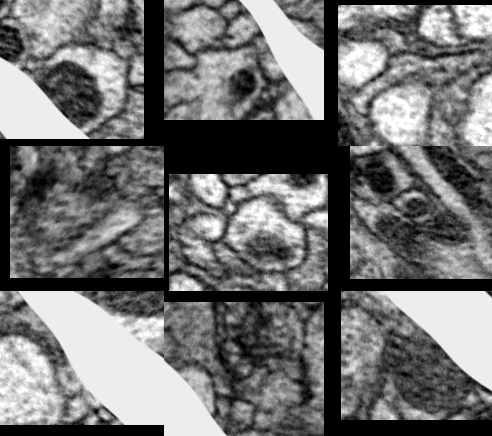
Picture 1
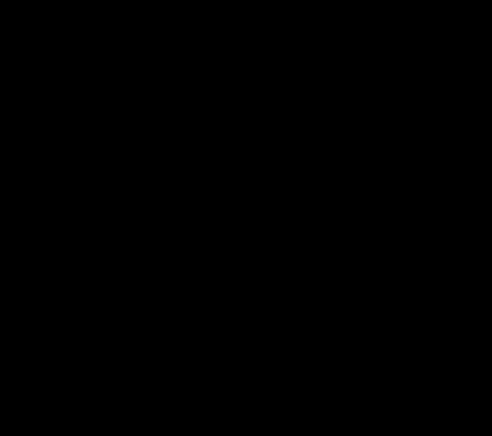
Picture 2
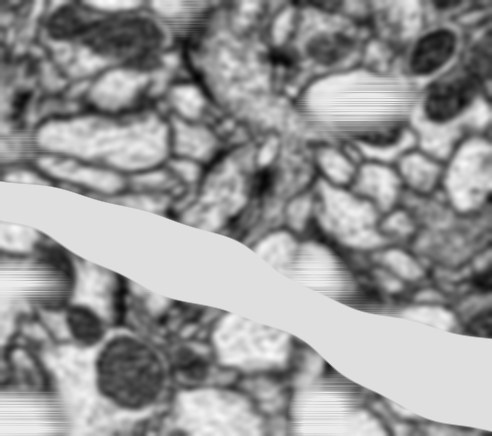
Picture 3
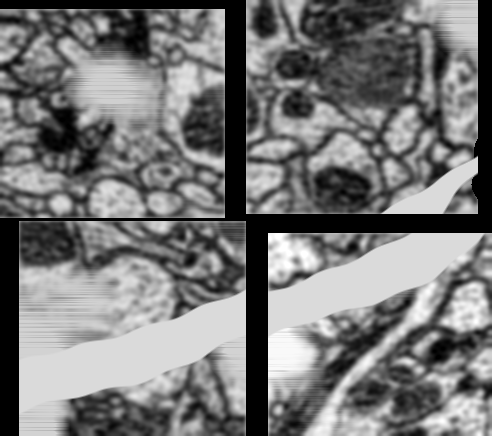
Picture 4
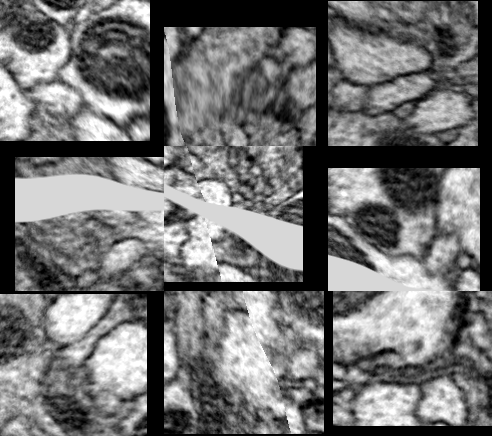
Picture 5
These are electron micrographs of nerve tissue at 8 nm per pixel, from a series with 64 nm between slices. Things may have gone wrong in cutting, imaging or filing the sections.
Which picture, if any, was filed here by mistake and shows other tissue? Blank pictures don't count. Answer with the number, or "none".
none

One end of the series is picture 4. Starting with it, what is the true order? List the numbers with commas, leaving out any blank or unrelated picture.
4, 1, 5, 3

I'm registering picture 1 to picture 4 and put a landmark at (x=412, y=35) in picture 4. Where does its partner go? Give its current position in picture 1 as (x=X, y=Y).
(x=390, y=332)

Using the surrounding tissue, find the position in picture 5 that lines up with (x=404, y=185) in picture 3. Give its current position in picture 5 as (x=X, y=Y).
(x=111, y=162)

